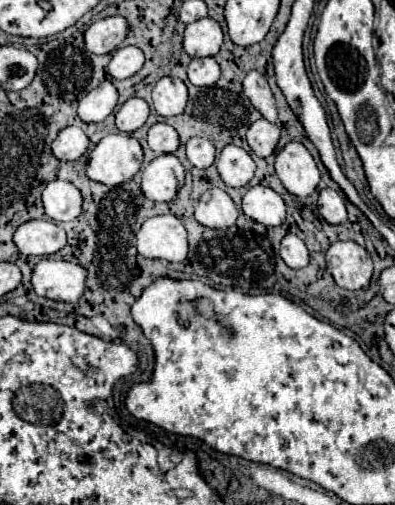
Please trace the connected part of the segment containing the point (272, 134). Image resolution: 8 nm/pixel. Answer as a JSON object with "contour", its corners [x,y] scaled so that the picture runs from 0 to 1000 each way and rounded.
{"contour":[[[653,236],[633,248],[633,255],[623,263],[623,275],[628,275],[633,295],[653,311],[678,311],[699,295],[699,283],[709,275],[709,255],[673,236]]]}

